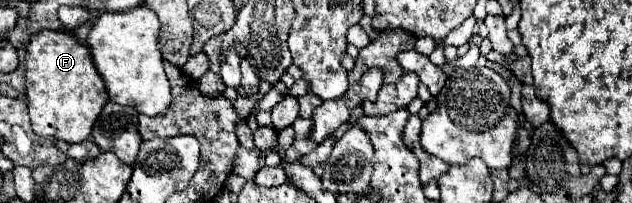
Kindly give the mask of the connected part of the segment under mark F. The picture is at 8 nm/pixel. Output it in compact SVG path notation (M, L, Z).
M42 30L30 38L26 52L26 102L30 106L32 128L38 136L52 136L66 142L82 142L90 136L94 120L100 116L104 104L108 102L108 92L102 76L94 68L90 58L90 46L80 44L72 32L66 30Z

